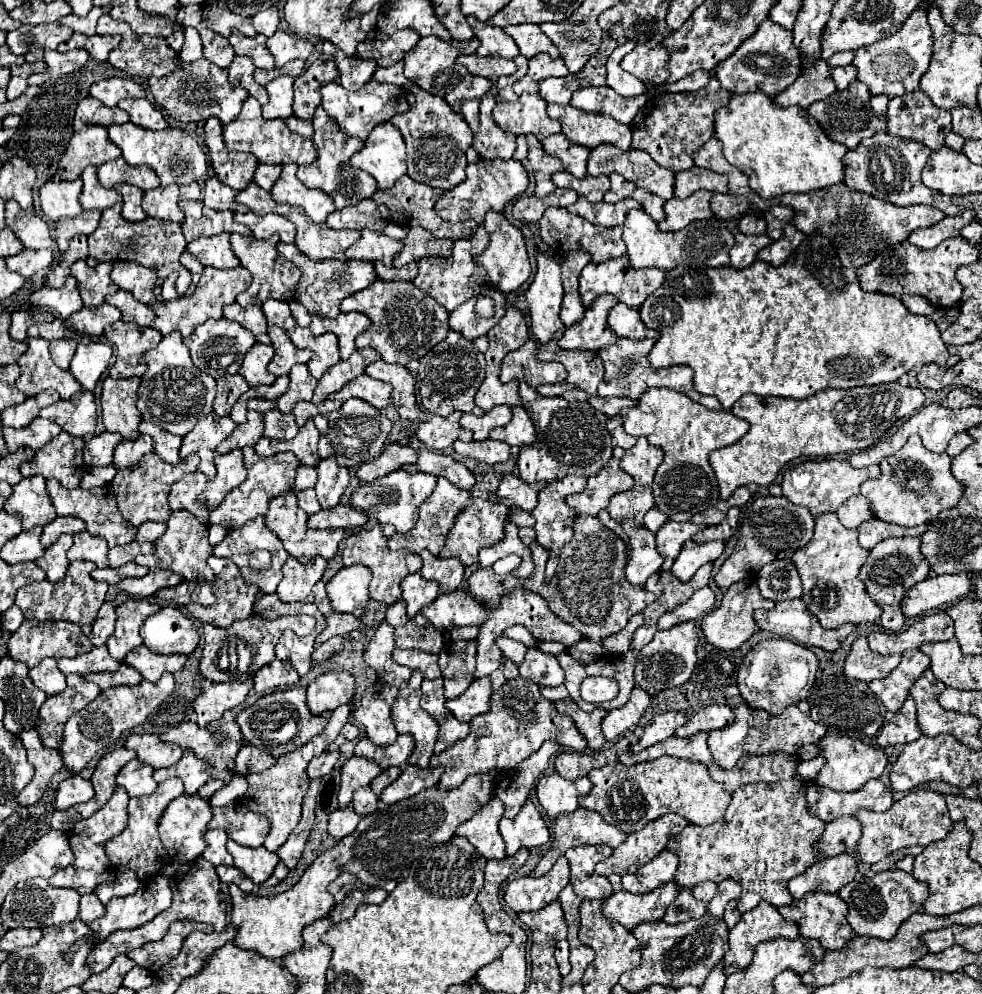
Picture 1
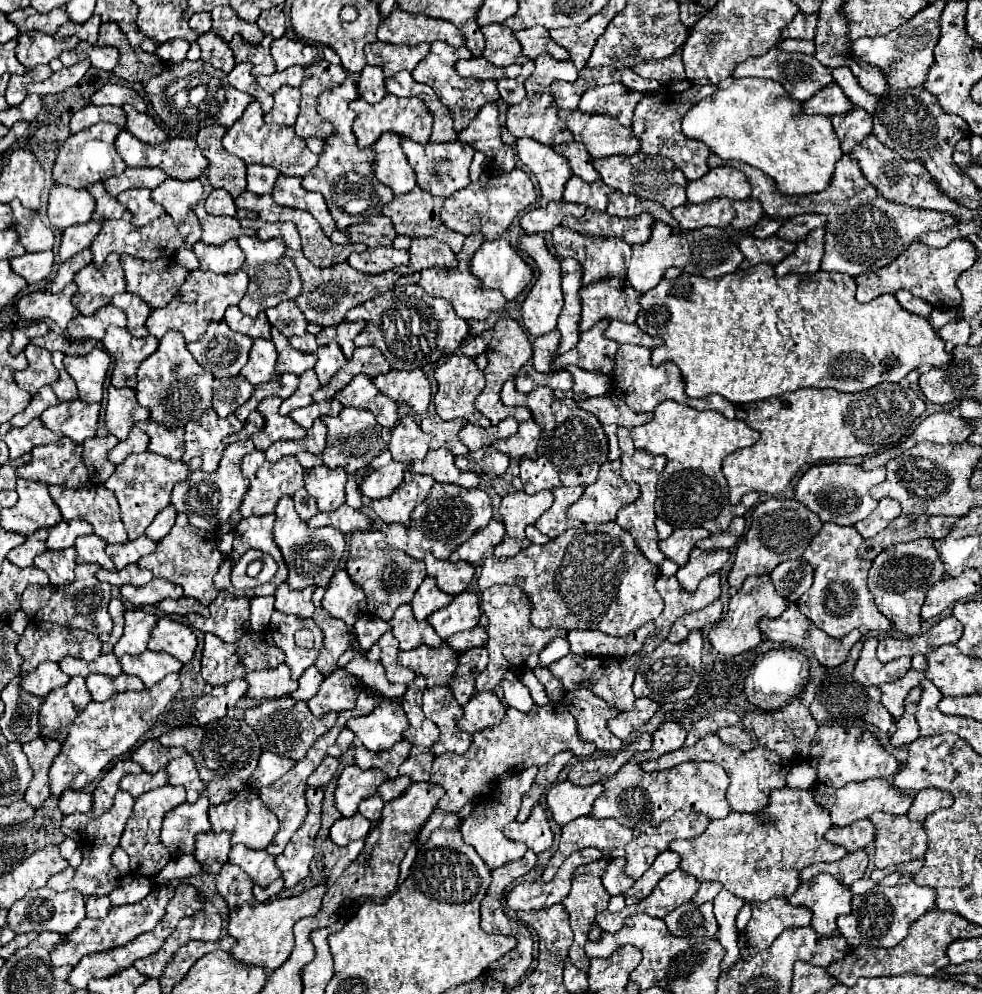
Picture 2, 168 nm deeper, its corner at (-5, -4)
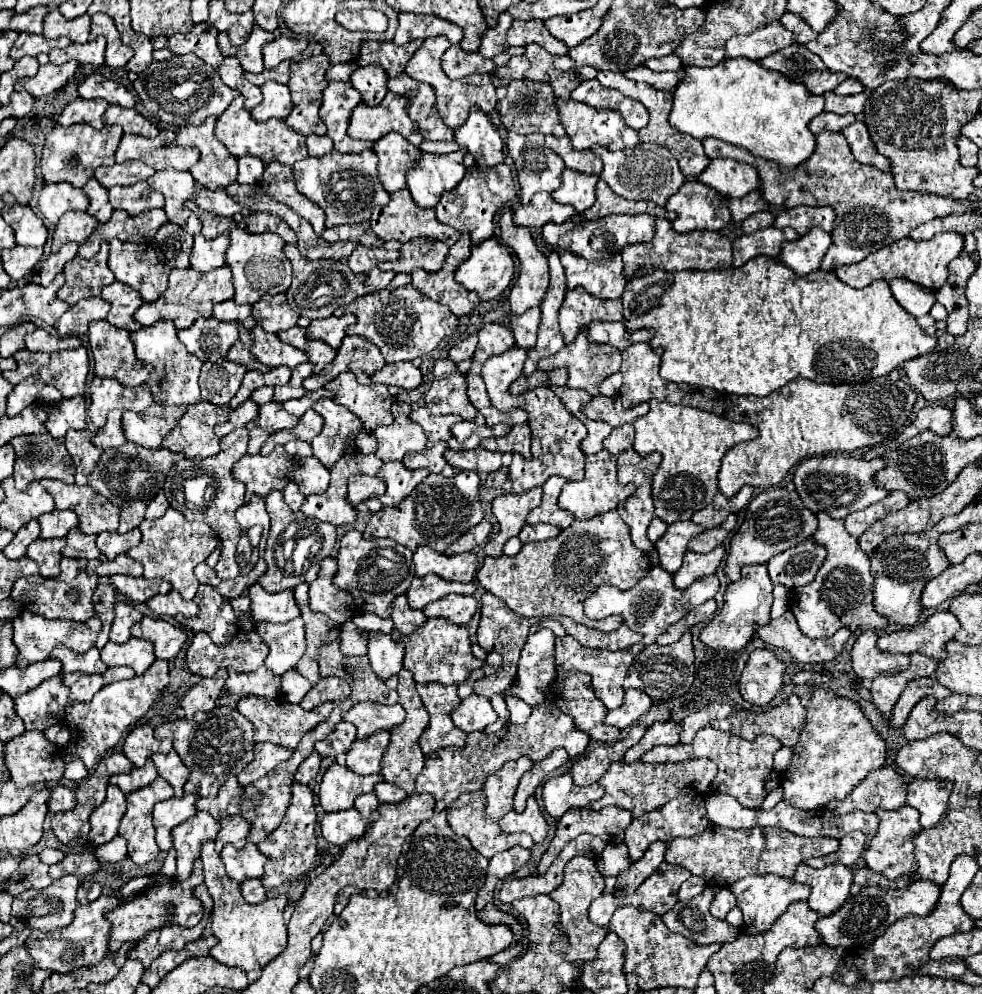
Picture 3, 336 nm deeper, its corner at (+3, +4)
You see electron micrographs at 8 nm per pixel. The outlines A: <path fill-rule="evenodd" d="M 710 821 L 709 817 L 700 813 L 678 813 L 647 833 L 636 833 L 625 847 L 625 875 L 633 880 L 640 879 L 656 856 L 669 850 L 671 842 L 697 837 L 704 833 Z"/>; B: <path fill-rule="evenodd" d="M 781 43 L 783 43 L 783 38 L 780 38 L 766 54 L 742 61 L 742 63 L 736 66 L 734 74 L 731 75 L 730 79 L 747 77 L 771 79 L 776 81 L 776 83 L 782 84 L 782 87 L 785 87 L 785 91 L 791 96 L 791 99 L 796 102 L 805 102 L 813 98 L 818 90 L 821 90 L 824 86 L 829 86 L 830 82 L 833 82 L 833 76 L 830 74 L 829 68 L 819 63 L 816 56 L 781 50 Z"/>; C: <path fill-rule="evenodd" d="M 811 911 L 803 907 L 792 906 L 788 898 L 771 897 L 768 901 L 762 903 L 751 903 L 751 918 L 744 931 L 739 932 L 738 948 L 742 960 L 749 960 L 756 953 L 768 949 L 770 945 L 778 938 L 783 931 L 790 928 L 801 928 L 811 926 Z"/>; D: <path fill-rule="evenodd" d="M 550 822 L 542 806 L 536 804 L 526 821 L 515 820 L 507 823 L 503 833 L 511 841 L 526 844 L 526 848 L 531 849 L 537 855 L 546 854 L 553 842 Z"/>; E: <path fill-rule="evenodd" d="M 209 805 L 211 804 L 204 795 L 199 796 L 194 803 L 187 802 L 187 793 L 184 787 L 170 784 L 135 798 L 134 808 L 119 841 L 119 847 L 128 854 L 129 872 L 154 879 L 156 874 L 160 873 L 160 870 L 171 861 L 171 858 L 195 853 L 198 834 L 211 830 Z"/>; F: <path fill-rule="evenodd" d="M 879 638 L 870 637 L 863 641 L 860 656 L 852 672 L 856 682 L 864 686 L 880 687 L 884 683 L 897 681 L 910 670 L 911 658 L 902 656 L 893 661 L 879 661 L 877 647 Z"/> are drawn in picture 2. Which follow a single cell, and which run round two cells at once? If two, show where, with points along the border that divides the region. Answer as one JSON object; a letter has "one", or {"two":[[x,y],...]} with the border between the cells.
{"A":"one","B":"one","C":"one","D":"one","E":{"two":[[186,802],[183,801],[174,806],[163,817],[161,822],[159,840],[171,857]]},"F":"one"}

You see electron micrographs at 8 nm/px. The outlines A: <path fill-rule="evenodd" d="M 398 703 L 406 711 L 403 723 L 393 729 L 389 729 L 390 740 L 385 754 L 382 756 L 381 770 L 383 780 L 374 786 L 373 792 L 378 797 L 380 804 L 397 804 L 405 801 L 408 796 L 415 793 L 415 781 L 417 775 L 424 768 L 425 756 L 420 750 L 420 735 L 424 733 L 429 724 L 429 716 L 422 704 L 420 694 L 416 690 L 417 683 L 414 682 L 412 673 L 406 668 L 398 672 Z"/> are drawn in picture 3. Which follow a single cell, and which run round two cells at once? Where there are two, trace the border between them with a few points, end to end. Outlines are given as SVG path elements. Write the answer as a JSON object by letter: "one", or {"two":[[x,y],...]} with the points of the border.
{"A":{"two":[[383,780],[399,786],[408,795]]}}

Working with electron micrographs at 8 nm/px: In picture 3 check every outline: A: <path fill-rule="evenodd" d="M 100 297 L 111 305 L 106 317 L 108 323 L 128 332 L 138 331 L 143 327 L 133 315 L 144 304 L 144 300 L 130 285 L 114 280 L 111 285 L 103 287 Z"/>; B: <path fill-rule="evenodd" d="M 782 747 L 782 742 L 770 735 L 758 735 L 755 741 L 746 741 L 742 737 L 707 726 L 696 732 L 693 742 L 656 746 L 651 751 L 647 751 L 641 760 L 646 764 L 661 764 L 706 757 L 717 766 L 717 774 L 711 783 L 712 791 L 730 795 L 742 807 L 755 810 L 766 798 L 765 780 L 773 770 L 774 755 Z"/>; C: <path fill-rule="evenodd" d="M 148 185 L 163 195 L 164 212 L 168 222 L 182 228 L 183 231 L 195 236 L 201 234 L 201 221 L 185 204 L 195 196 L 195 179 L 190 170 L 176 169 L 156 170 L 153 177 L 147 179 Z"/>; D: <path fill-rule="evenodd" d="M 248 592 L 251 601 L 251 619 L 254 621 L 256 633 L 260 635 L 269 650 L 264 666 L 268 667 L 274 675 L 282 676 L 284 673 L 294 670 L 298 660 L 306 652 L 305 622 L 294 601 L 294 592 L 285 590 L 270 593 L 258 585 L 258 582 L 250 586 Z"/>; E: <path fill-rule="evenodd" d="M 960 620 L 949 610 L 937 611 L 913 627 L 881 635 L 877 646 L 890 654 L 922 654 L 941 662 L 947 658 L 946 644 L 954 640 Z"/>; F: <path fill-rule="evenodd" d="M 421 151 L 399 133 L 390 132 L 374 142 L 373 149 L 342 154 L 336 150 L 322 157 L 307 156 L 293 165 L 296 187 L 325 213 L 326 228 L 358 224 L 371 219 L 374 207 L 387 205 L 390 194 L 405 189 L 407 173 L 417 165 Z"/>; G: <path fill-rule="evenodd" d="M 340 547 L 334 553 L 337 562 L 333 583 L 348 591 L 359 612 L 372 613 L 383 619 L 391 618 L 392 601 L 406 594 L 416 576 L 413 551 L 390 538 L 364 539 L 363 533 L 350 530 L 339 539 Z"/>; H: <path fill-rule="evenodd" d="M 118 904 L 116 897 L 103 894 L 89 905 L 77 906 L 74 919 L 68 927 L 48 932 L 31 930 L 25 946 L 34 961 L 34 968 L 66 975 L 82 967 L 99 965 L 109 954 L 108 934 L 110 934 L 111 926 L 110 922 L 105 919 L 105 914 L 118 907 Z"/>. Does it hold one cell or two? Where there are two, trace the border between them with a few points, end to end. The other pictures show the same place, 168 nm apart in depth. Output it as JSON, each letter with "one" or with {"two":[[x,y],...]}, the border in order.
{"A":"one","B":"one","C":"one","D":{"two":[[299,616],[292,618],[288,622],[259,622],[255,624]]},"E":"one","F":{"two":[[373,149],[377,157],[377,178],[389,194]]},"G":"one","H":"one"}

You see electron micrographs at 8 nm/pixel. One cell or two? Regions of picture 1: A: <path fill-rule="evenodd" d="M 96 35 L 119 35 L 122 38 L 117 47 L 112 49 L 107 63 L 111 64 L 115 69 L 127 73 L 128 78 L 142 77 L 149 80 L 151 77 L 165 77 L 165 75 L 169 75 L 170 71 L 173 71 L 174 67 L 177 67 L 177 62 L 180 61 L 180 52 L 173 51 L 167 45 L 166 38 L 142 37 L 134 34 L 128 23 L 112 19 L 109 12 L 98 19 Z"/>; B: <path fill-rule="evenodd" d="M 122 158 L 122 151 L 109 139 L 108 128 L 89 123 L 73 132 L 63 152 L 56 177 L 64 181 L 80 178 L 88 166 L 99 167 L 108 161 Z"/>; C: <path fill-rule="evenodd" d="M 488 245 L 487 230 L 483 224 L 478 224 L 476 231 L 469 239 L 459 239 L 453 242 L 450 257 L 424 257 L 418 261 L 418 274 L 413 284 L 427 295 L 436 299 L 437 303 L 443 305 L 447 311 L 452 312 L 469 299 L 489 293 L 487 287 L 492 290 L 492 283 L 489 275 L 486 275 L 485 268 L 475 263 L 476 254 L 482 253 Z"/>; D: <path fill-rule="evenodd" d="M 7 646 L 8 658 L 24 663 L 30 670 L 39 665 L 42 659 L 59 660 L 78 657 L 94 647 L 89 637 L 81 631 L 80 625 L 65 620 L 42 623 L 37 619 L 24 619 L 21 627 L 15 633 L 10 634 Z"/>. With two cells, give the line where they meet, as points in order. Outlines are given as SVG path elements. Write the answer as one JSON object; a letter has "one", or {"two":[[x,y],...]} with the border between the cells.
{"A":"one","B":"one","C":"one","D":"one"}

